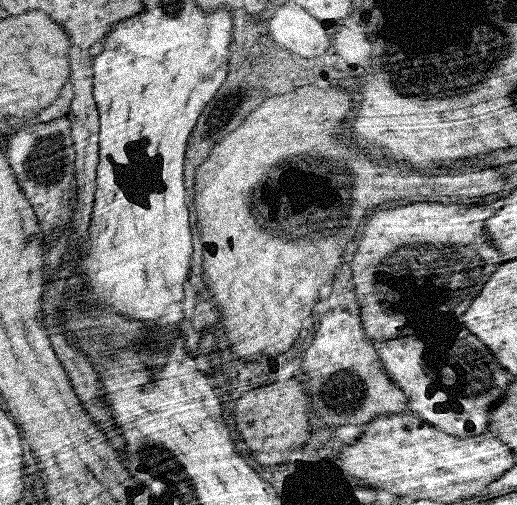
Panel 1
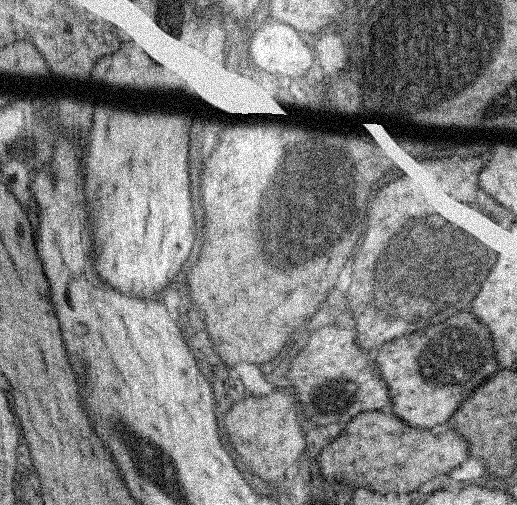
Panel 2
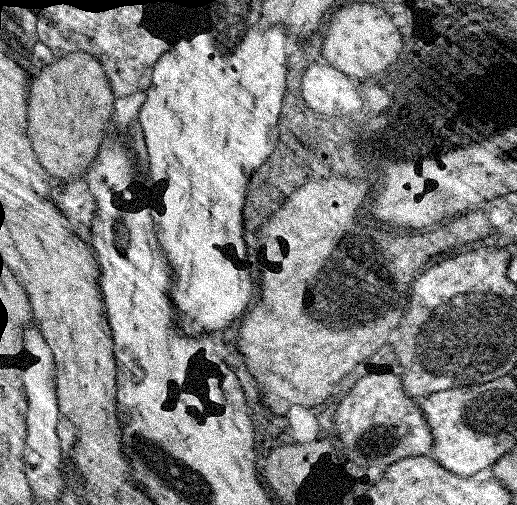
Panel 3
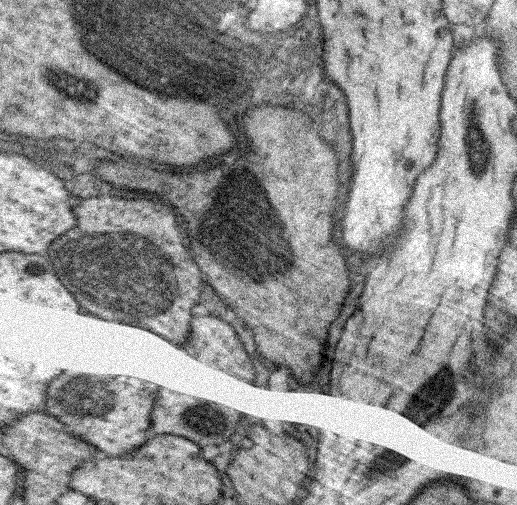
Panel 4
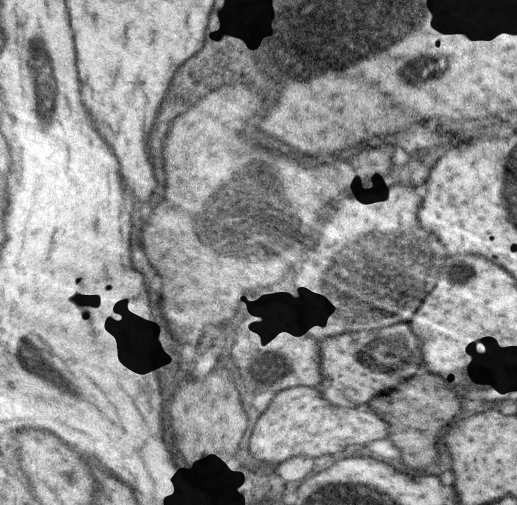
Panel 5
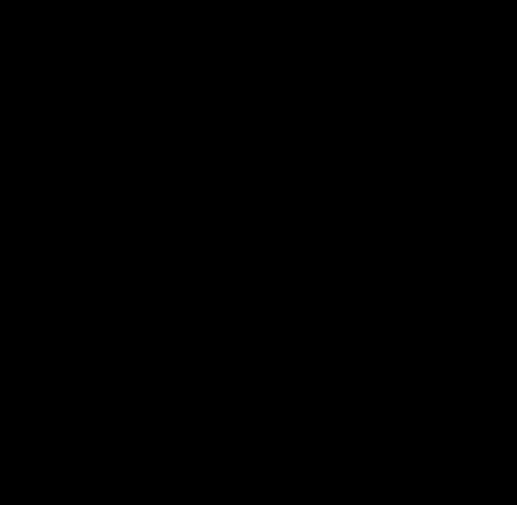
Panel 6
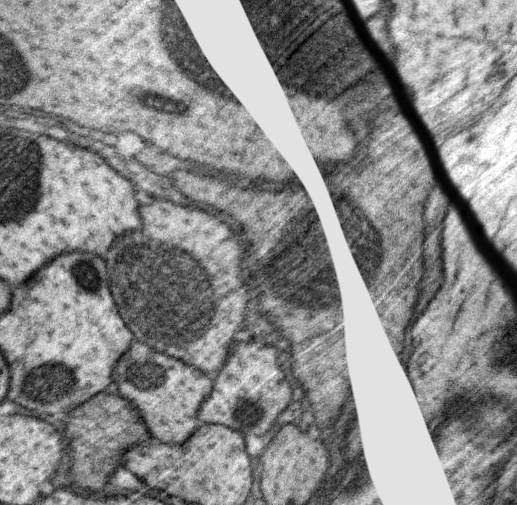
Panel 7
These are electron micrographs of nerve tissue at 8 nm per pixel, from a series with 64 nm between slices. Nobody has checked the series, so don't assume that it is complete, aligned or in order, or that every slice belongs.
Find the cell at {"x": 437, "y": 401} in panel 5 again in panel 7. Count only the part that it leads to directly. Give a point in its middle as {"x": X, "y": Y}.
{"x": 102, "y": 425}

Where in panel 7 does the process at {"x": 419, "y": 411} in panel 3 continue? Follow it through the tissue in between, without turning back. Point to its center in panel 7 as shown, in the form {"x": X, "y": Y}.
{"x": 247, "y": 395}

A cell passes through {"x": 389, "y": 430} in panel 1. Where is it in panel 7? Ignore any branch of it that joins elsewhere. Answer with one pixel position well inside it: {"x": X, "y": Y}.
{"x": 212, "y": 466}

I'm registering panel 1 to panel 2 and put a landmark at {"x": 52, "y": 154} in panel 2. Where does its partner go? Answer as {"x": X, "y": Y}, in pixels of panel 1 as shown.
{"x": 69, "y": 168}

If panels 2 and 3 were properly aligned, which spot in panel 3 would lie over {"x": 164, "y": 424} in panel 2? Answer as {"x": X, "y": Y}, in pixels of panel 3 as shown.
{"x": 207, "y": 458}

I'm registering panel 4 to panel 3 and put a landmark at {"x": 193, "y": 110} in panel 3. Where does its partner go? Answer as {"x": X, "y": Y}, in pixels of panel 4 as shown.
{"x": 399, "y": 40}

